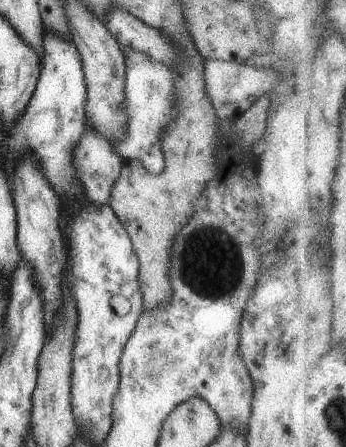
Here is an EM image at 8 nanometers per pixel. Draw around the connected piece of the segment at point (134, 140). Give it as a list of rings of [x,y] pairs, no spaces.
[[[123,49],[124,89],[122,89],[122,105],[126,113],[124,137],[116,141],[112,149],[120,159],[138,159],[142,167],[150,175],[158,175],[162,171],[163,157],[158,137],[166,129],[170,119],[172,103],[174,103],[174,77],[167,65],[154,61],[152,57],[133,49]]]

